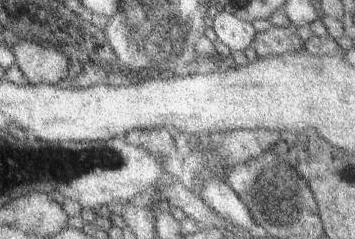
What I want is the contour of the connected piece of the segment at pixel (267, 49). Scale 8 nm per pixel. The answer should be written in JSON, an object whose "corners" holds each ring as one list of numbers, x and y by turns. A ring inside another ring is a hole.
{"corners":[[271,26,269,29,256,32,250,47,257,56,278,56,302,49,303,43,294,30]]}

